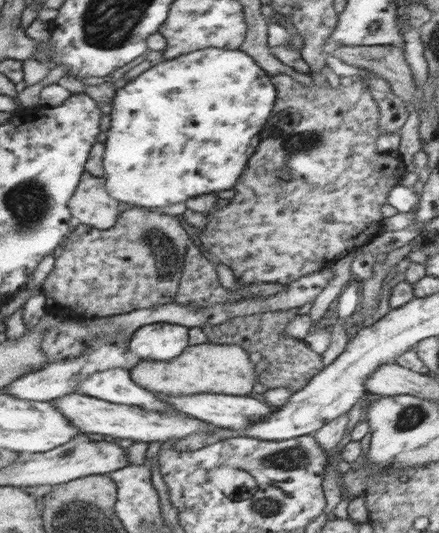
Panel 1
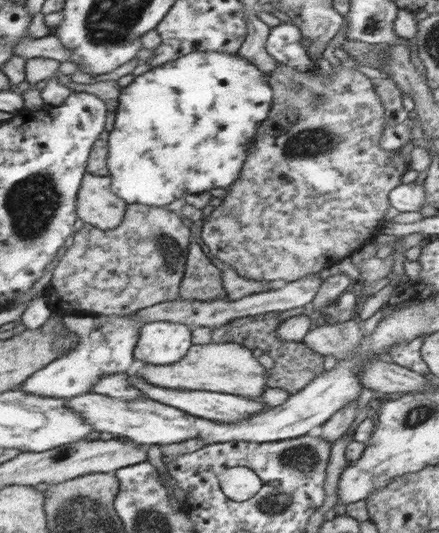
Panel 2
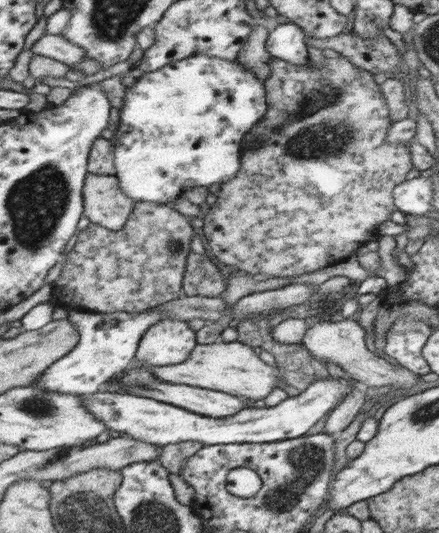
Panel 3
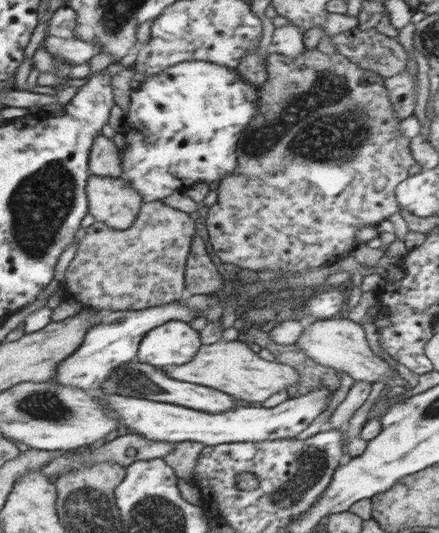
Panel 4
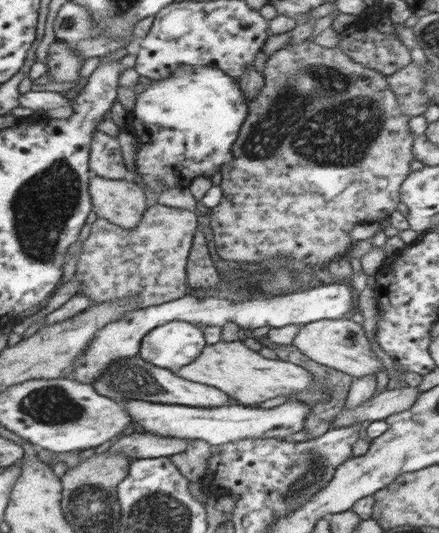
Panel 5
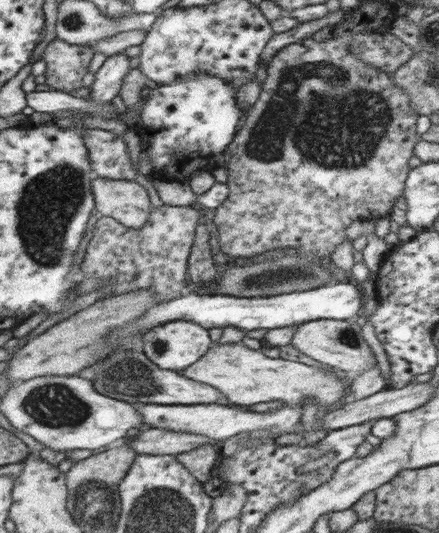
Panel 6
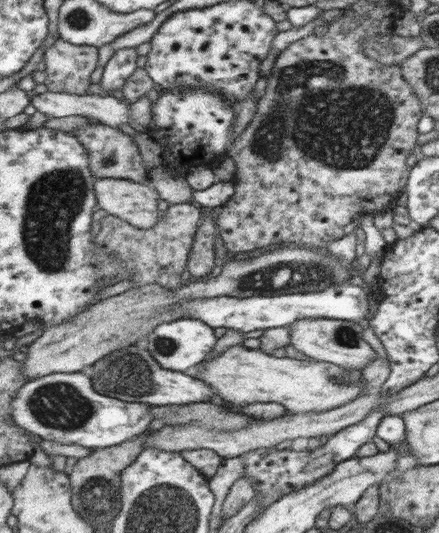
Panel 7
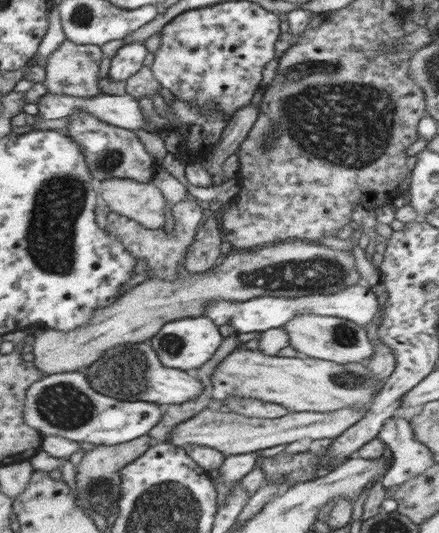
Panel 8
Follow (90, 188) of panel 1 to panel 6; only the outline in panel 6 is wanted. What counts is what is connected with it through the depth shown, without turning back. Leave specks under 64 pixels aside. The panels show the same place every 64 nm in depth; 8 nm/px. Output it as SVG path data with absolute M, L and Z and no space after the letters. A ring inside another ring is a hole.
M96 177L93 192L96 210L129 228L143 228L154 210L149 190L139 182Z

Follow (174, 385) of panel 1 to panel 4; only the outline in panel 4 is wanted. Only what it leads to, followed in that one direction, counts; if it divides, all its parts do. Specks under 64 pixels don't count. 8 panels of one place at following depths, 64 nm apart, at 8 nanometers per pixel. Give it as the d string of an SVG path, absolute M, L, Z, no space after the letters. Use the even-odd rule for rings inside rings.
M217 339L215 344L204 345L195 359L181 367L164 368L171 378L201 384L215 388L228 396L235 398L239 403L261 402L279 392L287 392L291 387L297 387L300 377L291 366L261 360L255 352L251 352L243 340L225 341Z

